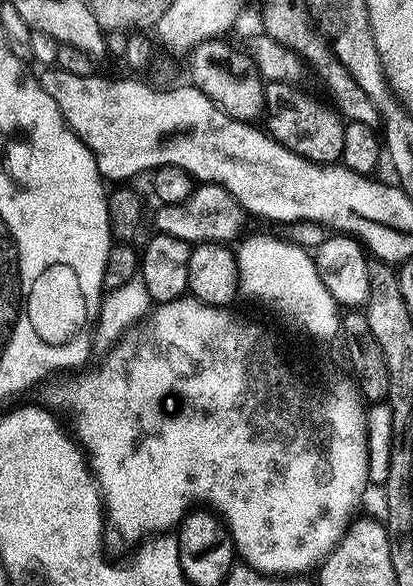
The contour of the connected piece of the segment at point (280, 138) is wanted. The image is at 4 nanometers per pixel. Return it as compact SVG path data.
M268 83L265 86L262 123L267 134L286 149L310 161L323 164L337 162L342 153L345 120L296 90L290 83Z

